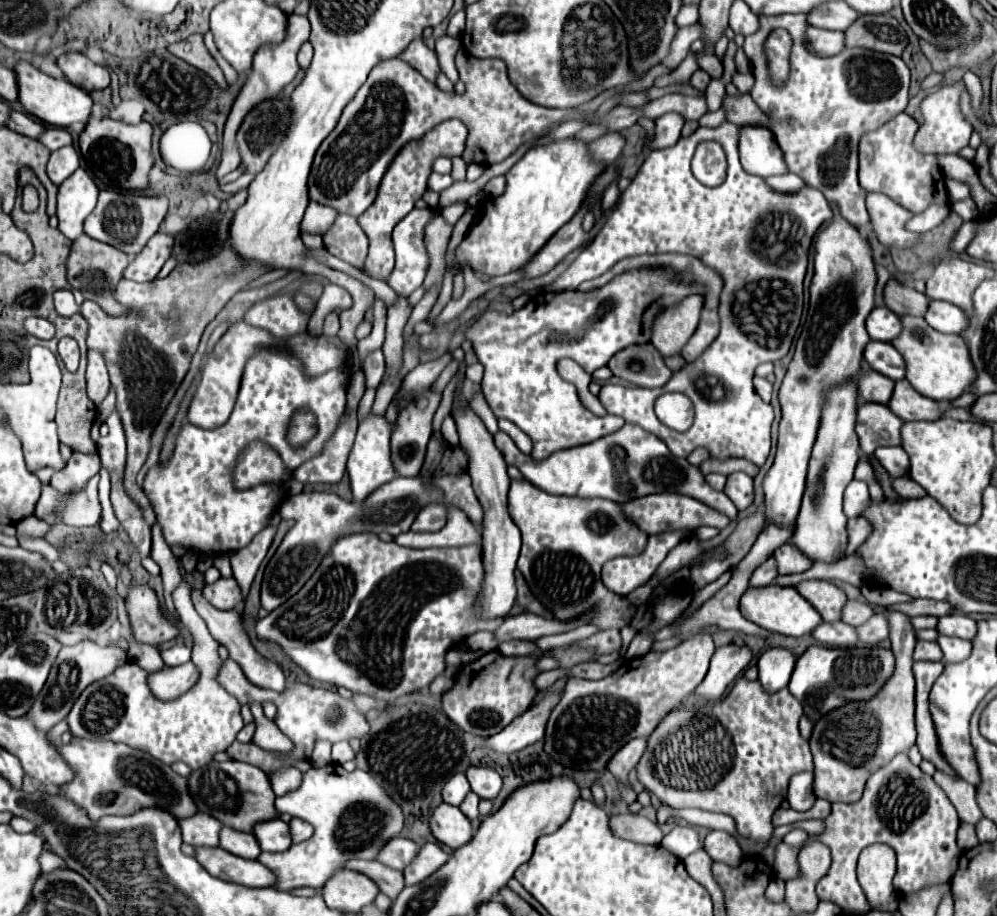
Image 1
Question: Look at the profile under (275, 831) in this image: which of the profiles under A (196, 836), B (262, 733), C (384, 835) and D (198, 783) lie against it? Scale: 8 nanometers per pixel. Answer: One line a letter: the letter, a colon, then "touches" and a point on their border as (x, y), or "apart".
A: apart
B: apart
C: touches (277, 852)
D: touches (263, 821)

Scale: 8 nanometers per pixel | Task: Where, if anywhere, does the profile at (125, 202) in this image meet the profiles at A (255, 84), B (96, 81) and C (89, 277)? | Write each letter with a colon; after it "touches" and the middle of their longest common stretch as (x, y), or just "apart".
A: apart
B: apart
C: touches (107, 243)

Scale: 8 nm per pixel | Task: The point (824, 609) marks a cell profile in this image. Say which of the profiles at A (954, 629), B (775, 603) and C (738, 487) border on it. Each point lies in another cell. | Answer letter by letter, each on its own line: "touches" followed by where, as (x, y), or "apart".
A: apart
B: touches (809, 602)
C: apart

